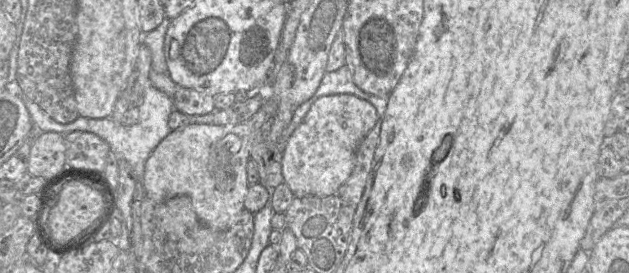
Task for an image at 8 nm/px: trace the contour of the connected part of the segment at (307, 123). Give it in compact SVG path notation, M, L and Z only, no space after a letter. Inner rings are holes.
M352 94L318 98L287 141L282 153L282 175L295 197L330 196L350 177L356 150L378 121L375 107Z

